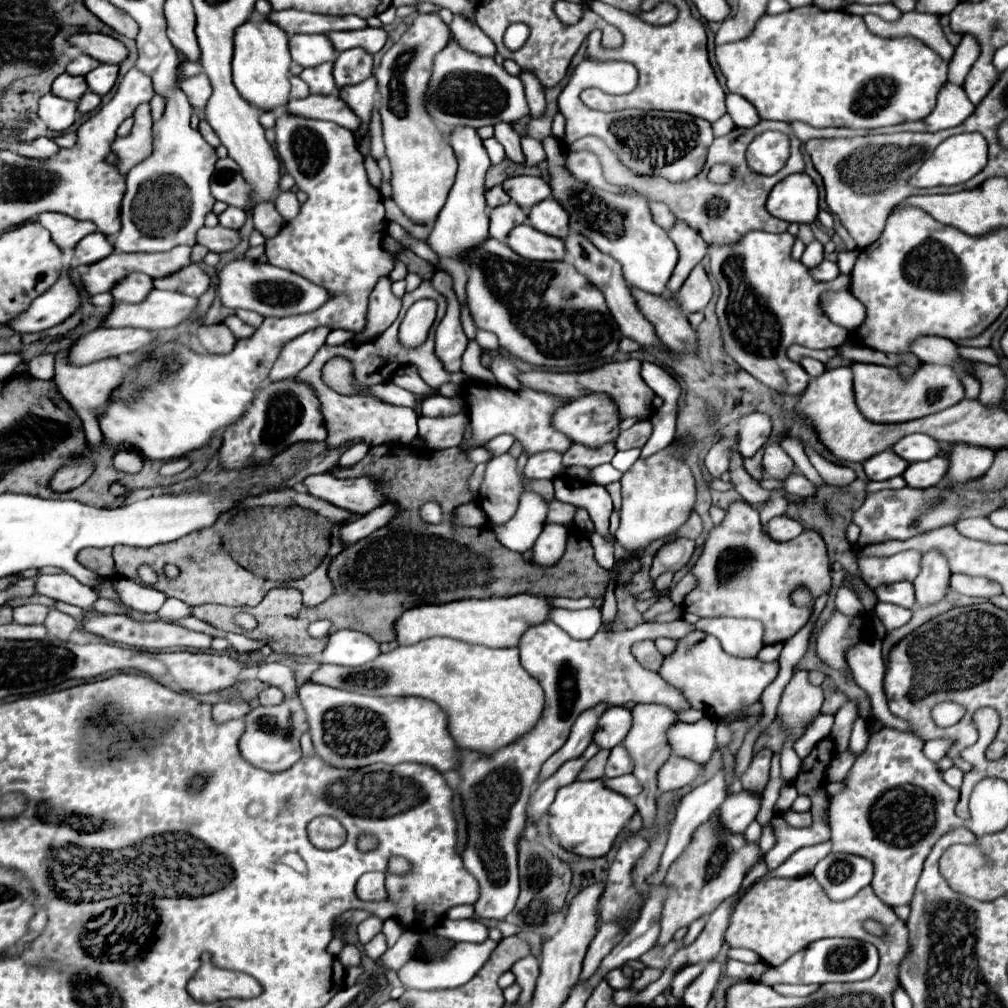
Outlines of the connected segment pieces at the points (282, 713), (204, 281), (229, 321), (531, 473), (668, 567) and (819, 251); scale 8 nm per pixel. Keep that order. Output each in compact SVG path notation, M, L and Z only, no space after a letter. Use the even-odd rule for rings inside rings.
M261 664L257 676L267 685L279 688L285 698L279 706L259 706L259 708L253 708L249 712L249 716L245 716L247 730L245 730L245 736L241 736L239 748L241 748L241 754L245 754L245 760L255 764L257 768L267 770L267 772L285 772L301 758L299 740L301 740L303 732L309 730L307 714L299 702L295 674L289 666Z
M189 264L171 276L153 280L153 286L157 290L179 290L193 298L199 298L209 288L209 284L211 278L197 264Z
M227 316L223 320L223 324L237 336L237 338L249 338L253 334L253 328L247 326L245 322L241 322L237 316Z
M539 452L533 458L527 460L525 464L525 476L531 480L537 478L549 478L553 480L553 476L561 476L565 472L563 464L561 464L561 454L557 452Z
M673 538L665 546L661 546L659 552L655 554L651 570L649 570L651 582L655 582L657 576L661 576L663 572L681 570L689 562L693 550L695 550L695 542L689 538Z
M817 240L809 242L809 244L805 246L805 252L803 252L803 256L801 256L801 262L811 268L811 266L817 266L821 260L823 260L823 244L817 242Z

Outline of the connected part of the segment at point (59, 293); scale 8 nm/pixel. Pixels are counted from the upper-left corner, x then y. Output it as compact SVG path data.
M61 278L45 294L35 298L27 310L23 310L19 316L7 322L7 326L23 334L41 332L69 318L71 312L75 312L77 308L79 308L77 288L71 284L69 278Z

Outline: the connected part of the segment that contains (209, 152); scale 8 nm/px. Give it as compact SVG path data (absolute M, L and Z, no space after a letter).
M173 90L165 102L165 114L153 124L153 156L133 166L127 174L127 192L121 206L121 230L113 238L115 252L167 252L175 246L193 246L195 232L213 210L211 176L217 154L203 136L189 126L193 106L183 90Z

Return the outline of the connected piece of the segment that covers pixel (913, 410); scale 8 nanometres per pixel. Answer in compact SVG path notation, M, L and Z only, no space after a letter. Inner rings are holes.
M855 362L851 366L855 376L855 400L857 408L865 418L875 423L891 424L917 420L935 412L941 412L949 406L955 406L963 400L963 386L957 372L949 366L923 364L911 380L901 380L895 368L885 368L877 364Z

